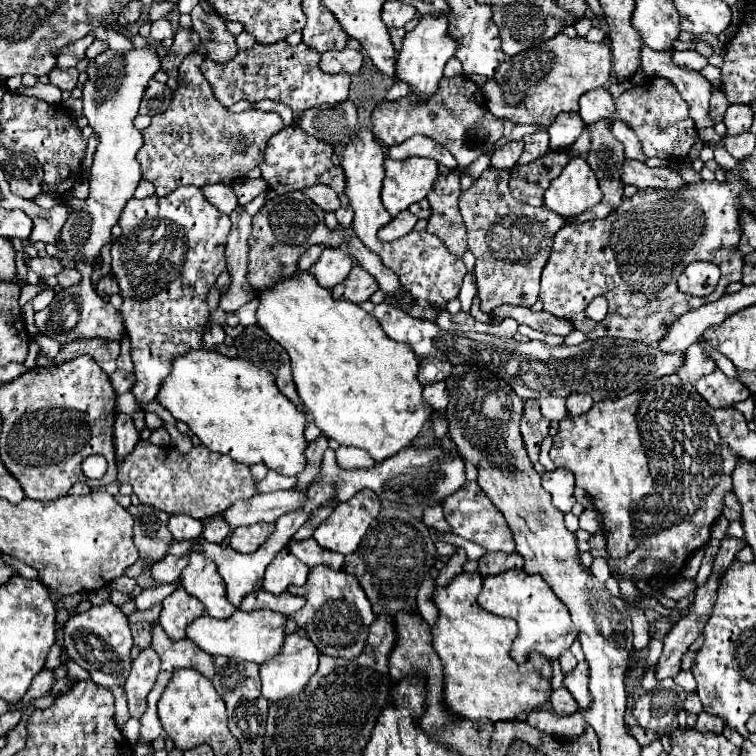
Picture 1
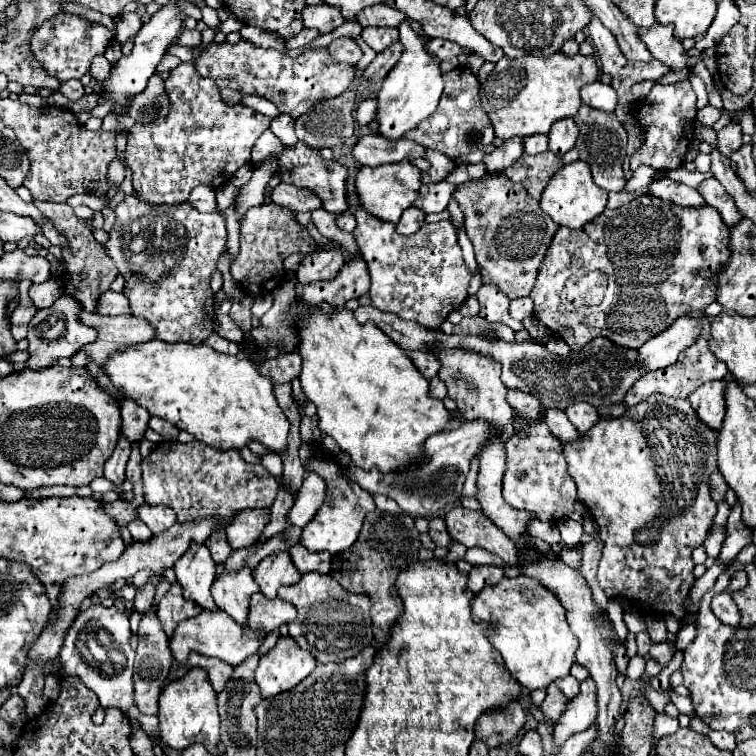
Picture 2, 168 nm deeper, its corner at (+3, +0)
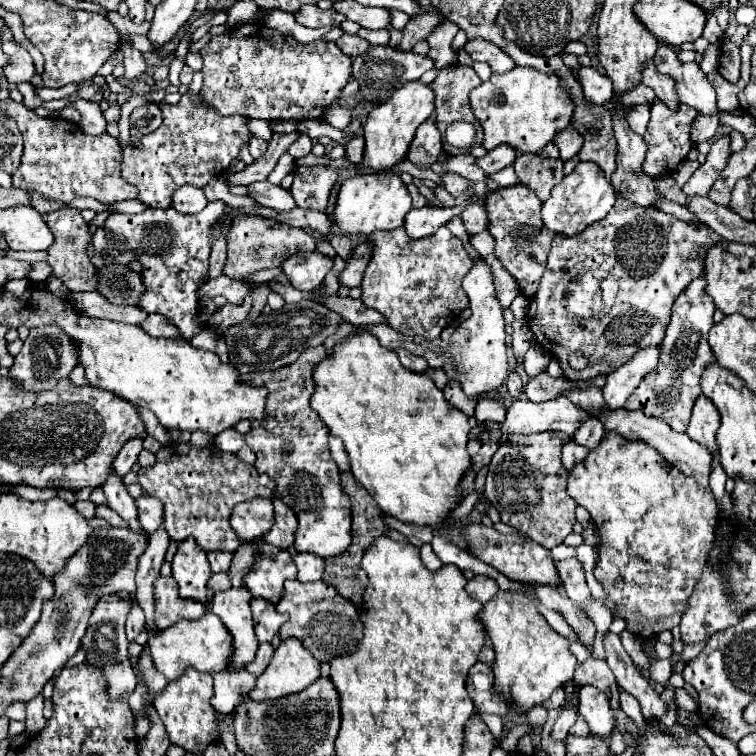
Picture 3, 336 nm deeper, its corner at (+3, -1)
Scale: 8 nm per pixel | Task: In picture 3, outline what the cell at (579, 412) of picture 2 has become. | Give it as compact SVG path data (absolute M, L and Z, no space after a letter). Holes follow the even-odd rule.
M594 416L586 418L580 428L576 430L576 434L572 436L576 440L576 444L586 446L586 448L596 448L596 444L600 444L604 436L604 426L600 424L600 420L596 420Z

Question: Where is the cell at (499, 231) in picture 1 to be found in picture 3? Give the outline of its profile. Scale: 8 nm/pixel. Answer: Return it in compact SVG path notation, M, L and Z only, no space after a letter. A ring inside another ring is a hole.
M476 182L474 190L476 190L476 198L484 202L484 208L488 212L488 232L494 236L494 242L496 242L496 248L494 248L496 258L502 262L508 274L518 282L520 294L530 298L538 288L538 282L546 268L550 244L556 236L552 230L544 228L544 222L540 218L542 202L524 184L488 190L484 182Z

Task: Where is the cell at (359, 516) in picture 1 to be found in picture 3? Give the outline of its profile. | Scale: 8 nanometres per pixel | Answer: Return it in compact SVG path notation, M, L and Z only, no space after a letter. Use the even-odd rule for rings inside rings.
M324 346L308 348L294 364L278 370L262 370L252 374L246 382L268 386L266 408L270 418L254 420L252 430L246 434L246 444L256 452L256 470L268 474L276 482L274 496L282 498L298 516L296 550L312 552L320 558L338 556L352 544L352 504L350 496L340 486L340 472L330 456L329 430L310 408L312 396L312 368L326 356ZM276 414L276 418L274 418ZM280 416L280 418L278 418ZM276 420L276 428L274 428ZM282 442L292 444L292 452L282 450Z

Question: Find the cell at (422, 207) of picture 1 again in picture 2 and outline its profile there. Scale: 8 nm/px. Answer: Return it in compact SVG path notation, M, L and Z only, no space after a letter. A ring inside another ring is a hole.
M442 181L440 183L430 183L430 185L422 183L420 195L414 201L414 205L418 209L424 209L426 213L440 213L448 207L448 201L450 201L454 191L456 191L456 187L446 183L446 181L444 183Z

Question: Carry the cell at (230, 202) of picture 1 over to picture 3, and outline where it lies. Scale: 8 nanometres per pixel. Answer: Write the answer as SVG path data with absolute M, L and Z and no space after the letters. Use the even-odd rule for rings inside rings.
M184 186L176 192L176 200L172 202L172 208L182 214L198 214L200 210L204 210L206 204L208 200L200 188Z

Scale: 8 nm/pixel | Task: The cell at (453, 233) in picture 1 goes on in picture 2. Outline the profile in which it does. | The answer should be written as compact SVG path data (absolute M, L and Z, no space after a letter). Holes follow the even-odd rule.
M426 149L424 159L430 163L430 169L422 171L422 183L436 183L444 181L444 177L454 169L454 161L446 155L440 155L440 151Z

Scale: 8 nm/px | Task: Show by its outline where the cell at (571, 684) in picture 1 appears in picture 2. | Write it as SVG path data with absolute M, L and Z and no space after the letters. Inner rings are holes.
M589 677L580 685L580 693L568 703L568 709L562 713L558 725L554 727L554 735L552 735L552 743L556 747L554 755L562 749L568 735L592 727L596 721L596 715L598 715L596 685Z

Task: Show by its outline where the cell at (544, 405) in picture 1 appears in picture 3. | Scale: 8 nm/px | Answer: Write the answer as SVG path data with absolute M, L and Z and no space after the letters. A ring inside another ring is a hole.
M570 438L570 440L564 444L564 448L562 448L562 464L564 464L568 470L572 470L572 464L584 460L586 454L588 454L588 448L576 444L576 442Z

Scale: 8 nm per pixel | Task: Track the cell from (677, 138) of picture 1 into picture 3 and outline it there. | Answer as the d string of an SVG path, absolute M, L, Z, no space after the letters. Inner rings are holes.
M654 100L652 102L652 116L648 122L648 130L644 134L644 140L648 144L648 152L642 164L644 174L648 176L668 176L676 170L676 166L680 162L686 160L686 154L690 152L690 148L694 146L690 140L690 124L692 120L698 116L698 112L686 104L680 104L676 110L668 108L662 100Z

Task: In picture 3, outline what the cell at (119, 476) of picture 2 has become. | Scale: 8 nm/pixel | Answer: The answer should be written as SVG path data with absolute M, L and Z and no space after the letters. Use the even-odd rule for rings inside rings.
M110 470L110 476L106 478L104 486L102 486L104 494L106 494L106 500L108 500L108 506L118 512L128 524L130 524L130 530L134 532L144 532L140 528L140 522L138 522L138 512L136 512L136 504L134 504L134 498L128 494L124 482L120 476L116 476L114 470Z

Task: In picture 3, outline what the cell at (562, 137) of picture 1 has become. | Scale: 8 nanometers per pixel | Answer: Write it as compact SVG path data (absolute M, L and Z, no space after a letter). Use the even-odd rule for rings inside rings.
M566 126L564 130L560 130L554 136L554 144L560 150L560 158L562 160L570 160L572 156L576 156L580 152L580 148L582 148L582 136L572 126Z

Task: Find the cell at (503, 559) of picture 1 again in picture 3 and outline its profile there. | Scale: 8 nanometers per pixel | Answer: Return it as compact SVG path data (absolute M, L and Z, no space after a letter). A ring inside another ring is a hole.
M474 576L472 580L468 580L468 584L466 584L466 592L472 596L472 598L476 598L476 600L480 600L482 604L486 604L488 600L492 600L496 594L498 594L498 582L494 580L494 578L490 578L490 576Z

